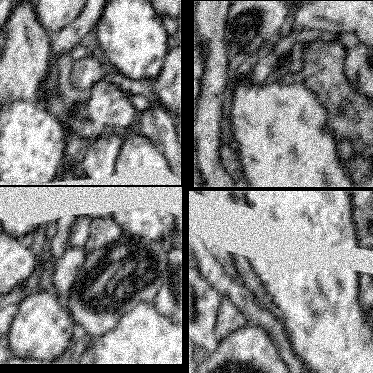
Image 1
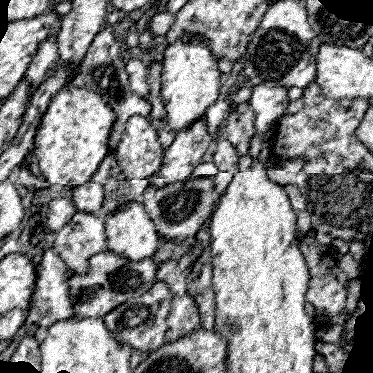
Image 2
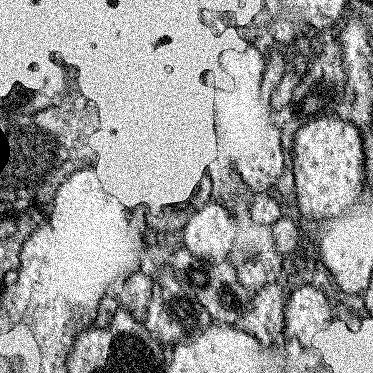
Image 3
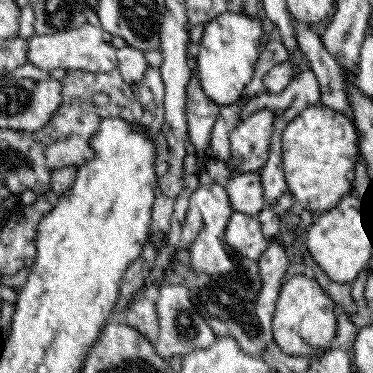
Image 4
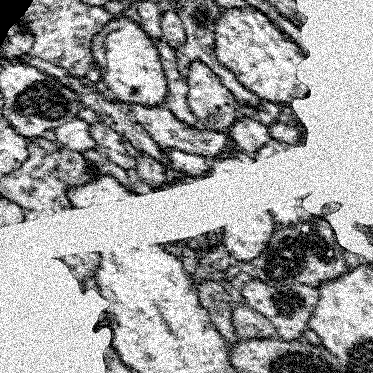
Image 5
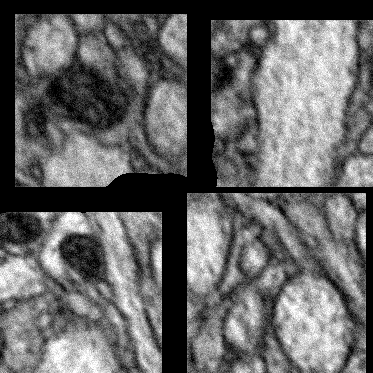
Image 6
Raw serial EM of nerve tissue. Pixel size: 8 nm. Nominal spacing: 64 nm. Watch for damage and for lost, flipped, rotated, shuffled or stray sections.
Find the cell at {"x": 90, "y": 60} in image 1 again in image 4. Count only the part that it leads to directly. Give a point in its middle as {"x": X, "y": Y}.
{"x": 277, "y": 80}

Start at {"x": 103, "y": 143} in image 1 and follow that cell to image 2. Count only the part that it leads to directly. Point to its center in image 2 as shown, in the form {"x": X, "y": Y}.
{"x": 88, "y": 198}

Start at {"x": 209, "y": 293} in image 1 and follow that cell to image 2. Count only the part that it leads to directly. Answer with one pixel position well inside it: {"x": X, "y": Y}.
{"x": 140, "y": 323}

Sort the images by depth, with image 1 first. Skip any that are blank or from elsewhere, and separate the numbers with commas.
1, 6, 4, 5, 2, 3

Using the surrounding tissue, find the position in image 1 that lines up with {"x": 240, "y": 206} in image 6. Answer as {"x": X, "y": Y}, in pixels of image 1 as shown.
{"x": 87, "y": 26}

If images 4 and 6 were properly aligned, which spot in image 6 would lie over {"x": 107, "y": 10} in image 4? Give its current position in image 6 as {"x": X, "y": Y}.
{"x": 52, "y": 261}

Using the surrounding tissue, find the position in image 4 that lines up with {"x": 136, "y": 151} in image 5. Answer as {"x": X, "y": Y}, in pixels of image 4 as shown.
{"x": 164, "y": 121}

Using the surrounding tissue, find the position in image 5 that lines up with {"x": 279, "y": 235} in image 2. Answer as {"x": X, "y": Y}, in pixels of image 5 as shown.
{"x": 127, "y": 314}

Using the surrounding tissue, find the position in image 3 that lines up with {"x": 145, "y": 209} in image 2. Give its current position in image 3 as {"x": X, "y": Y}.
{"x": 205, "y": 201}

